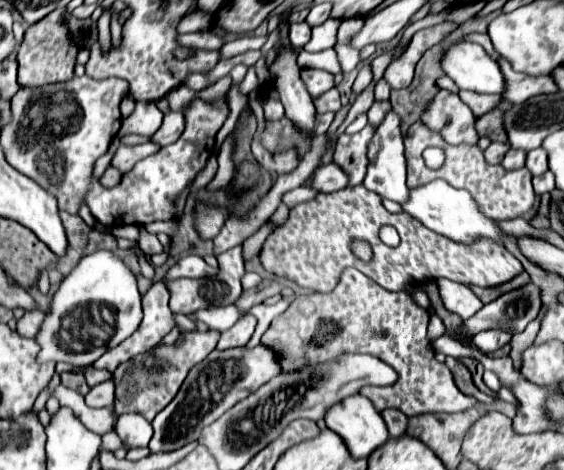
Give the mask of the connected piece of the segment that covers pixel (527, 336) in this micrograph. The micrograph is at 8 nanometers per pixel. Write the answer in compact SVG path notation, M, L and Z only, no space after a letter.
M542 307L537 318L531 322L524 332L517 333L512 336L510 345L511 351L509 356L513 360L513 365L517 371L521 369L521 354L523 350L527 349L531 344L533 344L536 335L541 326L541 320L546 312L546 308Z

